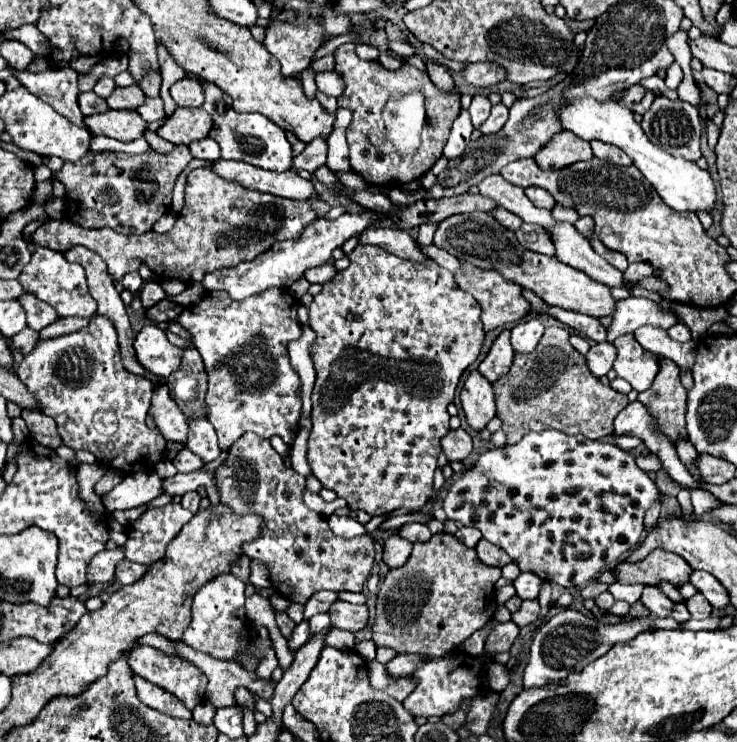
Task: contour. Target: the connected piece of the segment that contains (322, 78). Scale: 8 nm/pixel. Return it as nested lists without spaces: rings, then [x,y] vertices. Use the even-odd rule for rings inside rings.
[[[328,70],[328,72],[320,72],[316,76],[316,84],[318,90],[324,92],[326,96],[334,96],[338,98],[344,92],[344,80],[340,78],[340,74],[336,70]]]

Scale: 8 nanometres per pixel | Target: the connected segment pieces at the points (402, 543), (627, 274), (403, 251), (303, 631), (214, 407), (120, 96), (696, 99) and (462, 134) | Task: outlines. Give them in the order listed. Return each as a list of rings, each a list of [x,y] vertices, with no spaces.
[[[392,534],[384,542],[384,564],[388,568],[402,566],[402,564],[406,564],[410,552],[412,552],[412,542],[404,540],[400,534]]]
[[[640,262],[630,264],[630,266],[624,270],[624,288],[628,288],[630,284],[636,284],[636,282],[648,278],[648,276],[652,276],[652,272],[654,272],[654,270],[652,270],[650,264],[640,264]]]
[[[366,228],[358,236],[358,244],[380,246],[382,250],[386,250],[390,254],[396,254],[400,258],[428,260],[422,252],[418,252],[418,246],[408,236],[408,232],[406,230],[400,230],[400,228]]]
[[[304,618],[304,620],[296,626],[296,630],[294,630],[294,634],[292,634],[292,640],[288,642],[288,648],[290,648],[292,652],[296,652],[308,638],[310,638],[310,624],[308,624],[308,620]]]
[[[268,288],[262,294],[248,296],[246,300],[232,300],[224,290],[206,292],[204,298],[194,304],[186,306],[184,312],[176,318],[176,322],[188,330],[192,338],[192,346],[200,352],[206,374],[208,374],[208,394],[206,394],[206,408],[208,420],[216,428],[218,444],[222,450],[228,450],[242,434],[254,432],[262,438],[280,436],[284,444],[292,444],[300,420],[300,378],[290,366],[288,360],[288,342],[300,336],[300,322],[296,318],[300,302],[282,288]]]
[[[128,86],[128,88],[114,88],[114,92],[106,98],[108,108],[112,110],[134,110],[144,102],[144,92],[140,86]]]
[[[690,66],[684,68],[684,80],[682,80],[682,84],[678,86],[678,98],[684,100],[684,102],[690,102],[690,104],[694,104],[694,106],[700,104],[700,92],[698,92],[698,86],[696,86],[696,82],[694,82],[694,78],[692,78]]]
[[[462,110],[462,112],[458,114],[458,118],[454,120],[454,124],[452,124],[450,138],[448,138],[446,146],[444,146],[444,156],[446,156],[448,160],[458,158],[458,156],[464,152],[464,148],[468,146],[468,142],[470,142],[470,134],[472,134],[470,114],[468,114],[466,110]]]

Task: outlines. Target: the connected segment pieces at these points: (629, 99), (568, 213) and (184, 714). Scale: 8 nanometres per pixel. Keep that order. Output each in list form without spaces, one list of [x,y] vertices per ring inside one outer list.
[[[634,84],[632,88],[628,88],[628,90],[624,90],[624,96],[622,96],[622,104],[628,104],[628,106],[632,106],[632,104],[636,104],[636,102],[640,102],[640,98],[644,96],[644,88],[642,86],[638,86],[638,84]]]
[[[556,204],[556,206],[552,208],[552,216],[554,216],[556,220],[560,220],[560,222],[576,222],[576,220],[578,220],[576,210],[566,208],[566,206],[562,206],[562,204]]]
[[[134,676],[134,682],[136,682],[136,690],[138,690],[138,698],[158,710],[158,712],[164,712],[168,716],[174,716],[174,718],[192,718],[192,712],[188,708],[184,708],[184,704],[180,704],[180,700],[176,696],[172,696],[170,692],[164,692],[162,688],[156,688],[154,684],[148,684],[148,680],[140,680]]]

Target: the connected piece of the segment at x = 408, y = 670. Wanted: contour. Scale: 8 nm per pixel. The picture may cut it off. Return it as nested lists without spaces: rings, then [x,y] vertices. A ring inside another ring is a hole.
[[[402,654],[402,656],[396,656],[394,660],[390,660],[386,664],[386,668],[392,676],[410,676],[416,668],[420,668],[418,664],[422,664],[422,658],[424,658],[424,654]]]

